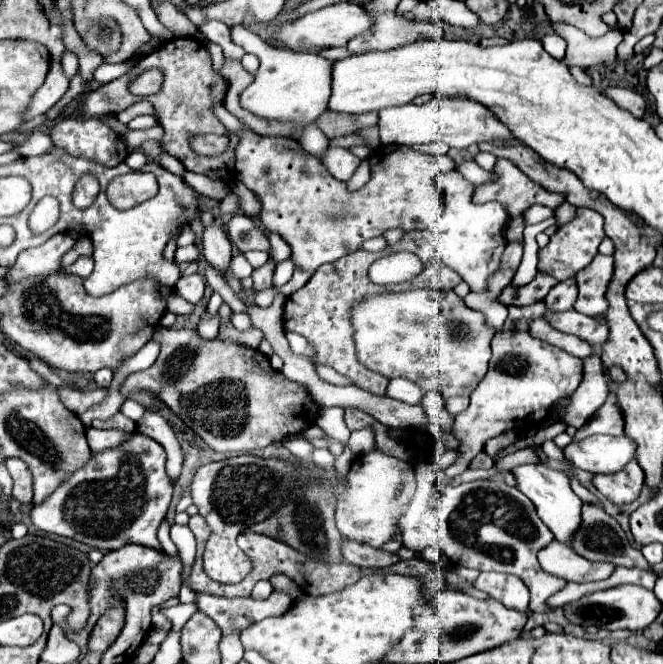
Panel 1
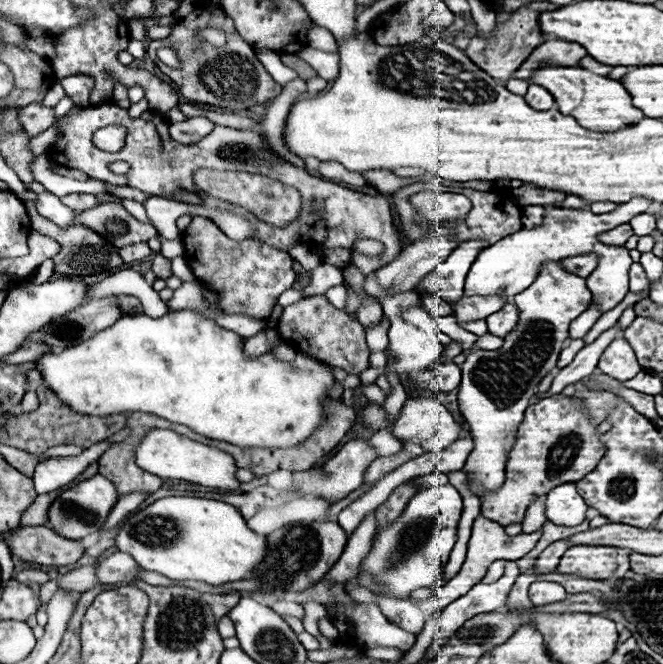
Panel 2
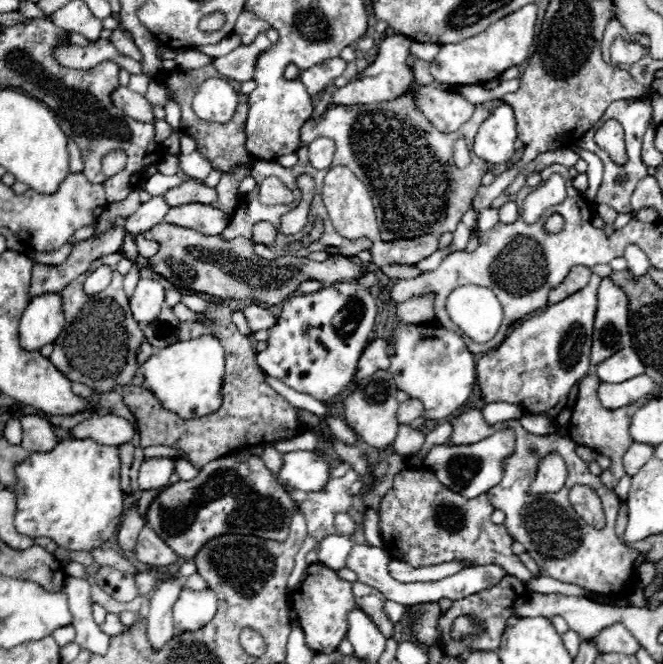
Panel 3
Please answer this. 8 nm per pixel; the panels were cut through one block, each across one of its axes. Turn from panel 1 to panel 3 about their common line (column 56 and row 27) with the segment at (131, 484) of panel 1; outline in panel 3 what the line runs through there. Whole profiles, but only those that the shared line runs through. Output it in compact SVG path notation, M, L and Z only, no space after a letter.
M526 4L520 10L496 20L488 30L466 38L458 44L442 44L438 56L430 62L430 74L436 82L466 86L466 84L484 84L496 80L506 68L522 64L530 56L530 46L534 40L536 26L536 4Z

